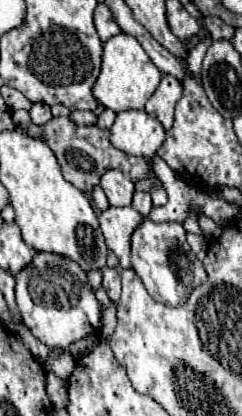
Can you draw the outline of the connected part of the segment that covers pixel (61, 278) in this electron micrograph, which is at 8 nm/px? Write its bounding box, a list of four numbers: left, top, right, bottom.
[16,253,102,351]

